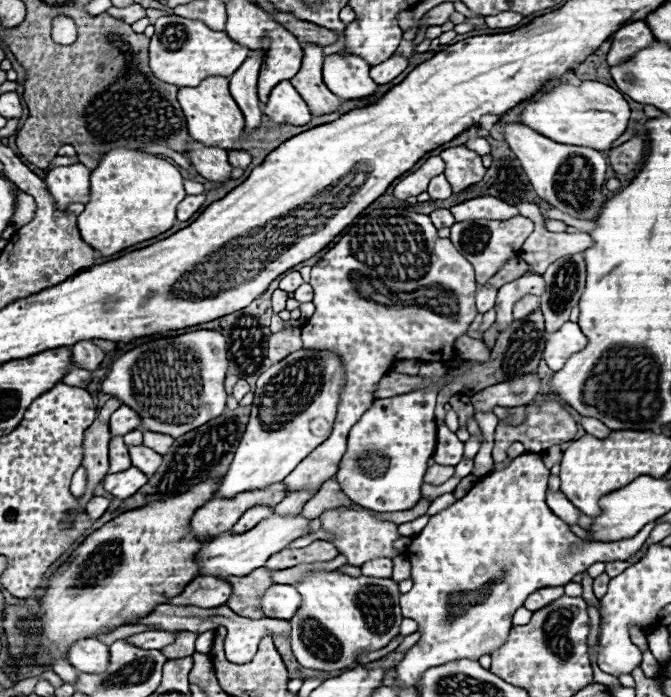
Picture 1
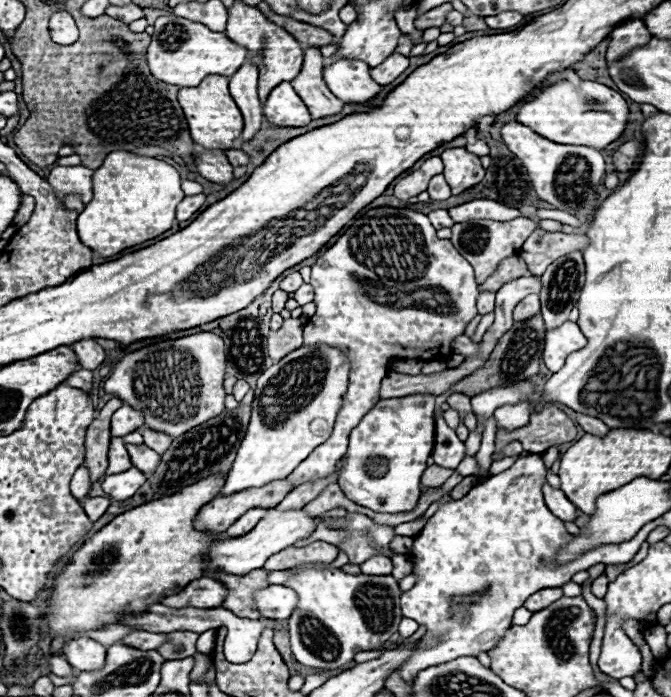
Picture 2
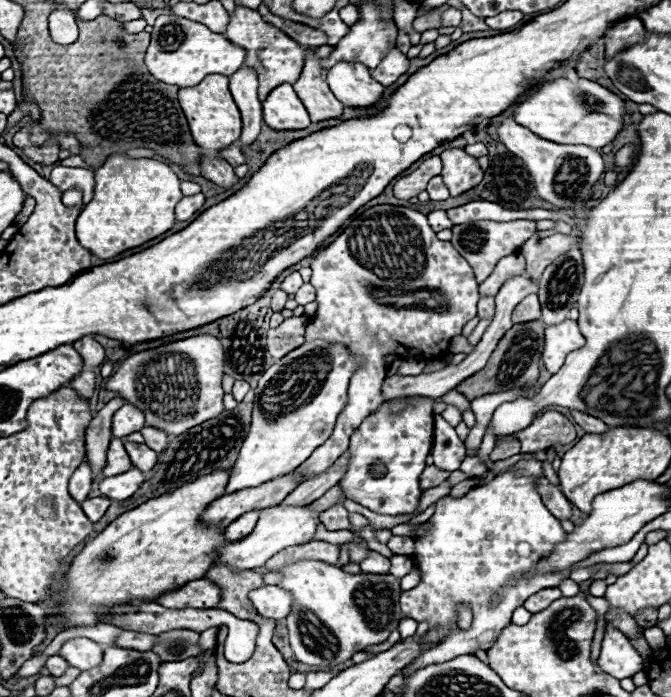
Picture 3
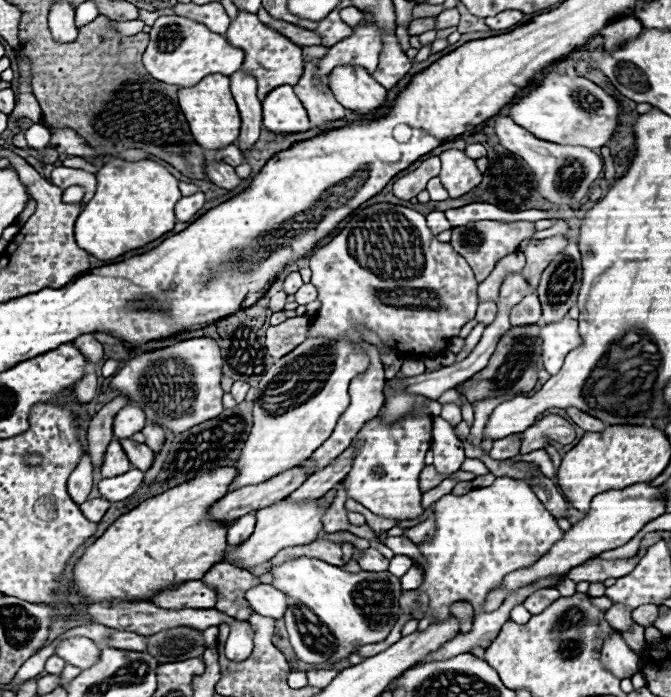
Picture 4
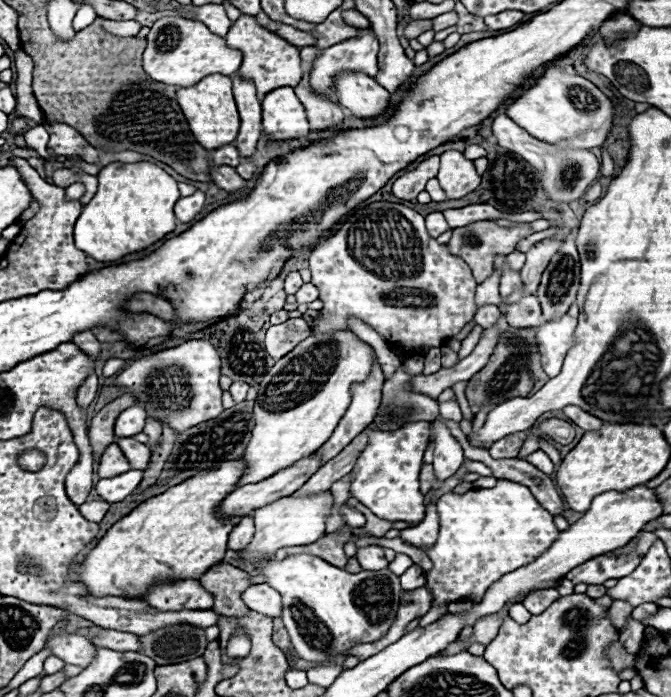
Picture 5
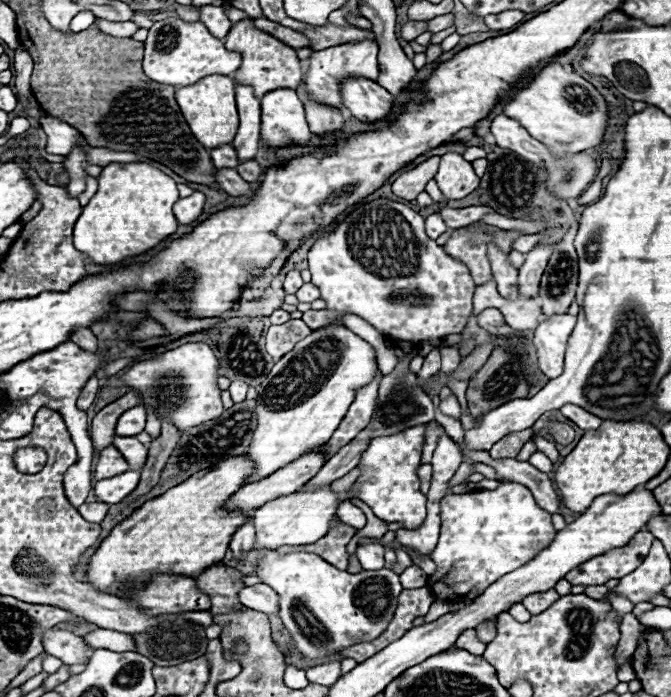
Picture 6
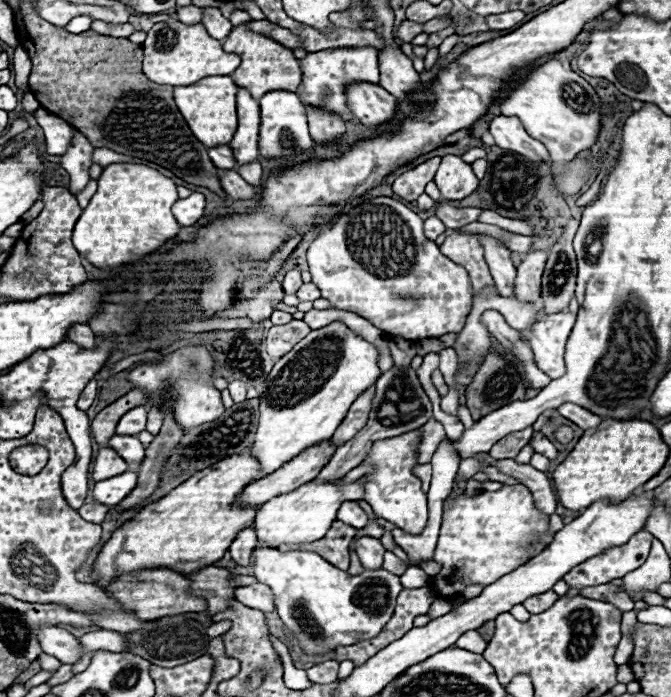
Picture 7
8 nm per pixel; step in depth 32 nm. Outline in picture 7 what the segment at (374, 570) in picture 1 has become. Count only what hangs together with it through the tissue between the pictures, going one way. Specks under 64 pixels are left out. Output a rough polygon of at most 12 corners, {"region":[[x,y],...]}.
{"region":[[358,536],[356,554],[366,570],[382,568],[378,538]]}

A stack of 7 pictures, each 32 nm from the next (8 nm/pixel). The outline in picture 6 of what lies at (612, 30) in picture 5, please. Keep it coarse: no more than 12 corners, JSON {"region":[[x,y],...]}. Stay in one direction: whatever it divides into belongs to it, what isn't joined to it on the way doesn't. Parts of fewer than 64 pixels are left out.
{"region":[[618,10],[602,18],[602,32],[610,32],[628,22],[628,16]]}

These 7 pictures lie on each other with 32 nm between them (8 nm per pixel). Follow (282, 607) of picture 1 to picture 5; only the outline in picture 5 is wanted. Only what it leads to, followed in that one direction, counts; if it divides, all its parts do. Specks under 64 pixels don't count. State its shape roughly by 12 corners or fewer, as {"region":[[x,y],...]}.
{"region":[[268,584],[242,592],[250,610],[280,616],[282,596]]}

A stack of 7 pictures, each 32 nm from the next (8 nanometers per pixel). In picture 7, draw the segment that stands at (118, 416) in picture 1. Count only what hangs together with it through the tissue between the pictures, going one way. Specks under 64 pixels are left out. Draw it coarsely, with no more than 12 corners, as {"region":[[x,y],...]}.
{"region":[[146,406],[120,418],[116,434],[140,434],[146,428]]}

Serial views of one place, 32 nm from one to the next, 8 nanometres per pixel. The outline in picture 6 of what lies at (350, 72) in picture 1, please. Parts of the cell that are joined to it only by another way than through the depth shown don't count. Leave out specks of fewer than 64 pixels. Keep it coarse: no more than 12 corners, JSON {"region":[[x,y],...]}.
{"region":[[366,78],[344,80],[342,98],[366,124],[392,114],[394,96]]}

